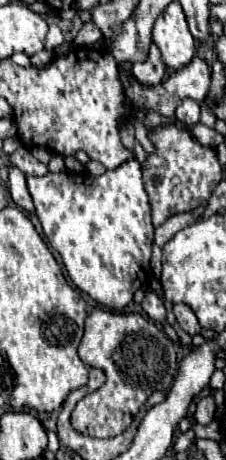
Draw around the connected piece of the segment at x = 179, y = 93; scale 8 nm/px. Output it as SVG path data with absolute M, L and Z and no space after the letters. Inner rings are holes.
M192 58L190 64L186 64L182 70L178 70L176 74L172 74L166 82L150 88L150 90L142 90L140 84L134 78L128 78L124 70L120 70L120 76L124 78L124 90L128 94L128 100L138 106L138 108L146 108L146 110L158 110L164 116L174 116L176 106L184 100L184 98L192 98L198 104L202 104L210 92L210 70L206 66L204 60L200 58Z

